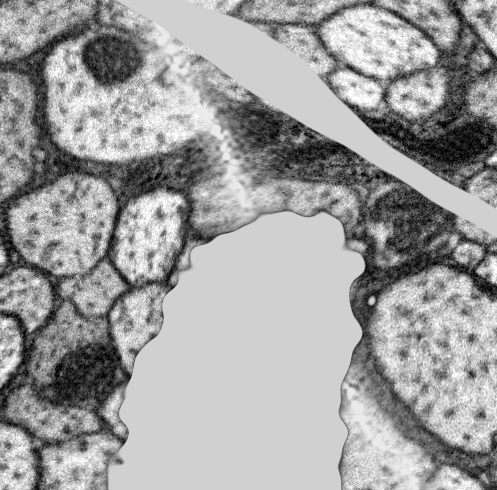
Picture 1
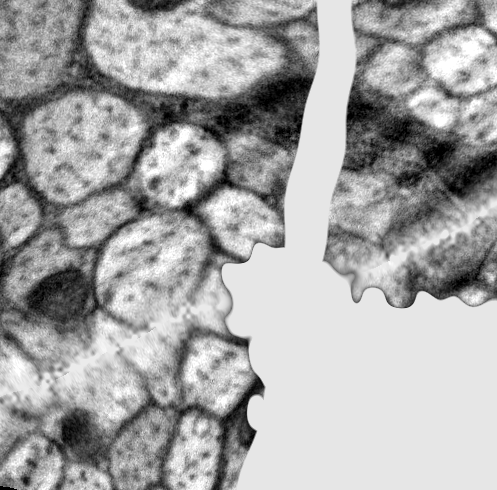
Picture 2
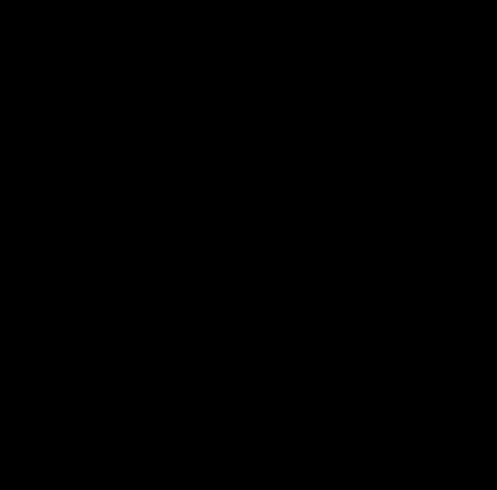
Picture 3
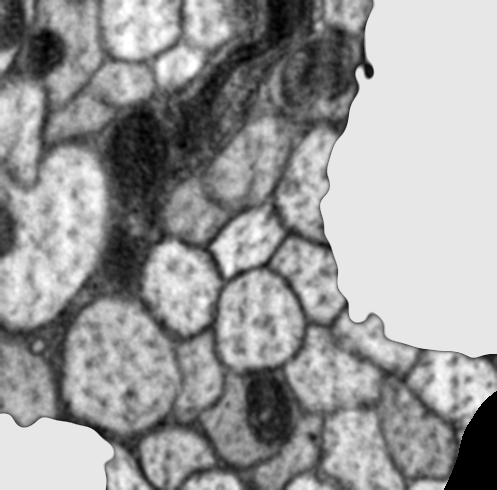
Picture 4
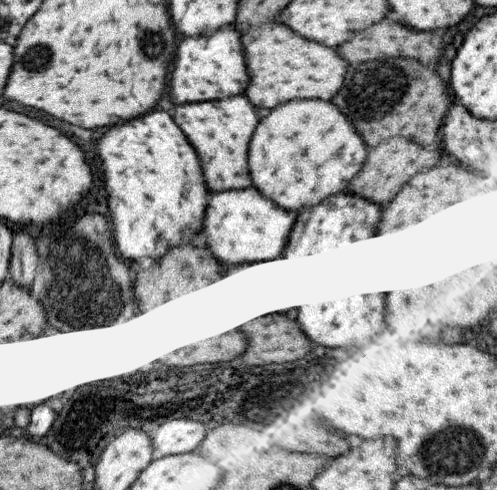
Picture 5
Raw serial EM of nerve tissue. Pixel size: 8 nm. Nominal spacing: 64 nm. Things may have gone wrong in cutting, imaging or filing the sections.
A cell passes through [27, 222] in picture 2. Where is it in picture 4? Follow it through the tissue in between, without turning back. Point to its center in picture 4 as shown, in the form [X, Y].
[168, 459]

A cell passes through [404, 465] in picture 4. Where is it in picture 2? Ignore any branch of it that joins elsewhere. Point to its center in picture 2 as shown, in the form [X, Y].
[135, 463]

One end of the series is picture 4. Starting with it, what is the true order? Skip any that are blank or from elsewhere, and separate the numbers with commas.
4, 1, 5, 2

